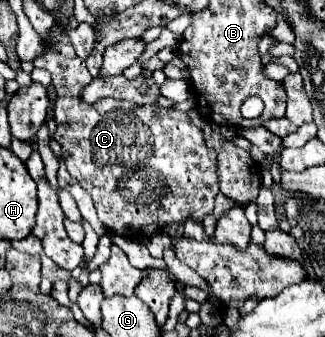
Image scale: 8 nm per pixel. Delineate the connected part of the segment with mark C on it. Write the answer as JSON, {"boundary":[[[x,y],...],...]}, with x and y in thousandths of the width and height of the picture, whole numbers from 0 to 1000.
{"boundary":[[[166,74],[142,128],[142,151],[129,169],[105,175],[105,193],[160,217],[160,252],[178,270],[166,318],[178,389],[166,395],[166,412],[191,430],[209,513],[234,525],[246,555],[283,579],[302,650],[332,685],[412,709],[449,709],[505,674],[572,662],[578,650],[622,662],[622,650],[652,632],[658,585],[671,579],[665,460],[628,430],[622,389],[585,365],[572,335],[542,323],[437,312],[431,329],[425,312],[357,294],[308,294],[289,312],[265,312],[246,294],[246,276],[283,240],[283,223],[271,217],[265,187],[234,163],[209,110],[197,110],[185,92],[191,80]]]}

